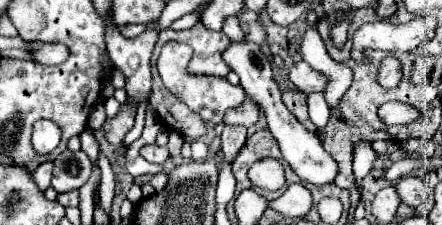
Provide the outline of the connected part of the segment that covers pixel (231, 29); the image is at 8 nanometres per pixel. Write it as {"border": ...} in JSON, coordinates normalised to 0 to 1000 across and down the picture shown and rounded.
{"border":[[[520,80],[511,107],[507,107],[507,151],[525,178],[525,187],[557,187],[557,169],[552,169],[552,142],[543,133],[543,107],[538,107],[538,89],[534,80]]]}

